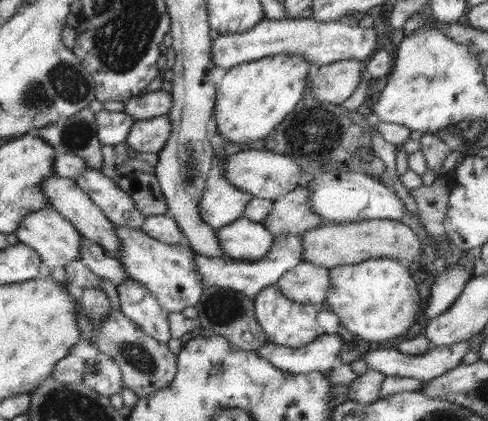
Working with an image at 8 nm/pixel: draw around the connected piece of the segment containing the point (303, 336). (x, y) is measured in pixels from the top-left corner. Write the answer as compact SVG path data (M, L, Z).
M276 284L265 286L255 296L254 311L256 311L258 323L262 325L262 329L268 335L270 342L280 346L298 348L324 334L324 329L316 319L320 311L319 307L288 299Z

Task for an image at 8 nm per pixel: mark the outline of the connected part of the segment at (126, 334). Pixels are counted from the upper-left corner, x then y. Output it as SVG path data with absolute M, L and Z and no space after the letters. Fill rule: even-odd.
M80 308L80 312L78 312L78 328L80 328L78 330L80 336L84 336L84 338L87 337L90 343L101 353L114 359L114 362L122 369L124 387L127 386L131 388L140 397L155 394L158 390L166 388L166 386L174 380L174 376L176 376L177 372L177 355L168 349L167 342L160 342L152 338L149 334L146 334L135 322L126 318L121 310L112 308L112 310L110 310L110 316L108 316L100 326L94 326L94 324L84 316L84 312L82 312L82 308Z

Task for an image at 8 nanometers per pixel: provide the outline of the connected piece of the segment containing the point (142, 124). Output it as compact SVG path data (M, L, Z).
M168 115L138 120L132 126L126 143L135 151L158 153L172 135L173 125Z

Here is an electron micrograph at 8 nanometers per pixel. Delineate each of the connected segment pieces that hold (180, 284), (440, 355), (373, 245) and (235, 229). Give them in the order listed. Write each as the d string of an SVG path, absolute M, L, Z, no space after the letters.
M114 224L114 229L122 241L118 260L130 279L142 282L168 312L182 312L184 308L197 305L207 286L202 283L202 274L196 267L197 252L191 246L166 244L126 226Z
M471 339L455 342L442 347L432 347L421 355L411 355L390 349L374 346L362 359L368 369L374 369L386 376L401 376L404 378L419 378L428 381L442 376L455 366L462 364L462 358L472 348Z
M377 218L347 223L325 223L302 233L304 254L302 260L332 269L334 266L358 264L368 258L392 258L403 262L420 262L420 236L398 219Z
M246 217L216 229L220 247L232 260L254 261L266 256L274 246L274 235L262 222Z

